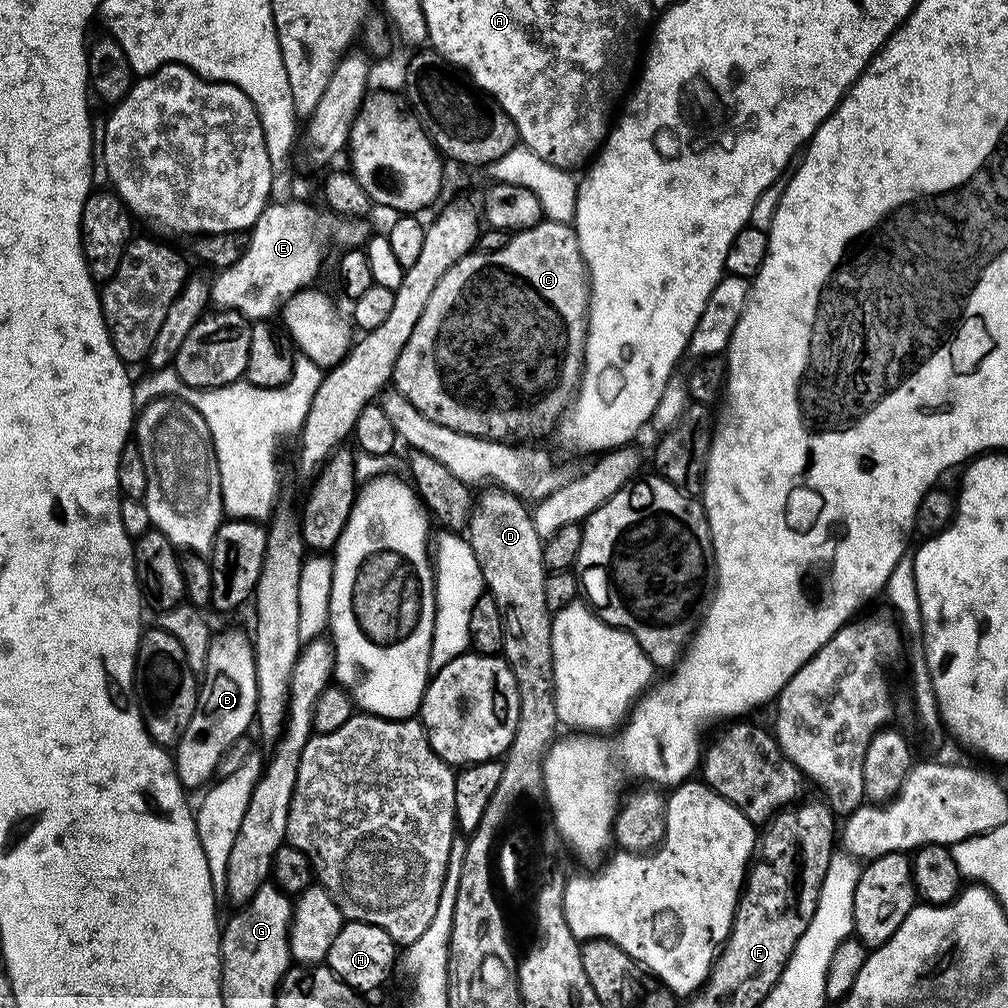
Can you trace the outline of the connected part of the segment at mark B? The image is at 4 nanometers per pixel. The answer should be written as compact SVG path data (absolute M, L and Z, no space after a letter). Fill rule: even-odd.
M224 632L221 636L214 637L212 645L210 644L211 640L207 645L208 657L204 660L204 680L202 676L202 683L199 685L196 697L196 709L182 738L174 746L176 775L179 776L180 783L188 790L200 787L203 789L213 779L216 766L224 751L235 740L241 739L247 733L244 731L248 727L251 729L256 719L256 667L252 661L252 646L249 639L232 632Z

